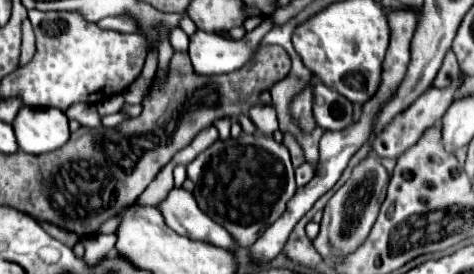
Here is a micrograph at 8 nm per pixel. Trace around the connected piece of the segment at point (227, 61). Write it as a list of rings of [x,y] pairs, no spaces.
[[[271,18],[263,20],[261,26],[257,26],[253,32],[249,32],[249,42],[247,40],[225,40],[219,34],[211,32],[201,32],[197,30],[195,34],[189,36],[189,56],[193,62],[195,72],[199,74],[227,74],[237,68],[241,68],[245,62],[251,60],[253,48],[261,42],[261,38],[275,26]]]

